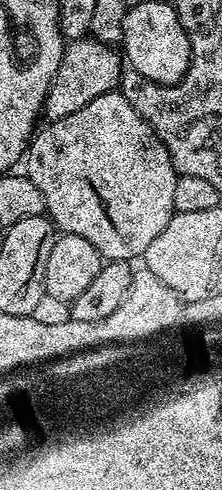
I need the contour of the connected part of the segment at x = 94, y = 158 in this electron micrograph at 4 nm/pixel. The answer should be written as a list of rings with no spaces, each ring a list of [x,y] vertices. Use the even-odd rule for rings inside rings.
[[[119,89],[89,101],[89,105],[69,113],[69,117],[44,122],[27,145],[26,163],[25,173],[41,189],[51,222],[60,232],[85,237],[107,261],[135,261],[138,255],[146,256],[153,237],[169,225],[176,212],[173,185],[177,172],[173,161],[155,130],[125,101]]]

